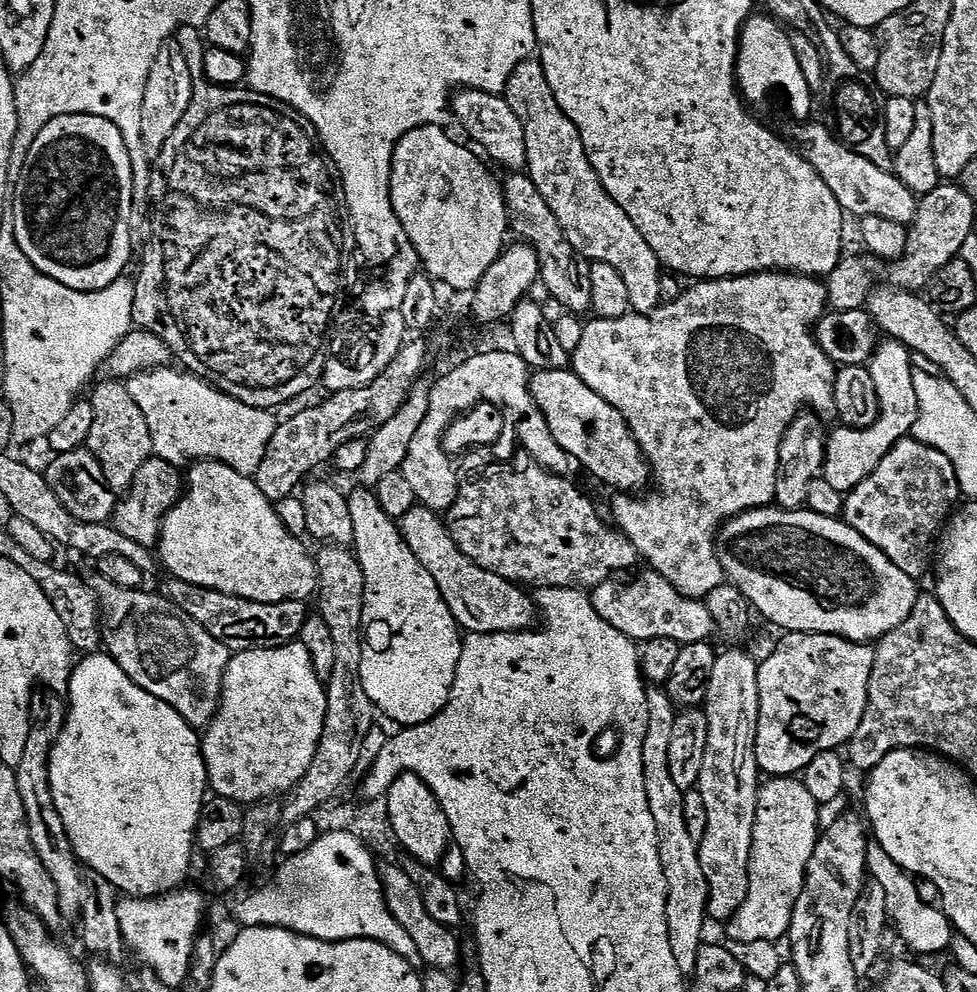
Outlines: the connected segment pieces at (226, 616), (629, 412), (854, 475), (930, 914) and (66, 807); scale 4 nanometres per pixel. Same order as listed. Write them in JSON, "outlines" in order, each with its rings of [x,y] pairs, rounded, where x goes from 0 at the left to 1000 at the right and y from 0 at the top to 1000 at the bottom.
{"outlines":[[[[184,589],[183,612],[188,620],[207,631],[220,645],[231,650],[241,659],[261,653],[288,653],[302,646],[317,620],[316,611],[309,605],[294,605],[284,609],[260,607],[243,601],[232,601],[223,595],[211,595],[198,589]]],[[[773,274],[771,278],[748,278],[742,282],[723,282],[720,284],[709,285],[709,290],[705,292],[697,293],[694,301],[690,304],[681,305],[680,310],[676,310],[667,320],[663,319],[650,319],[650,317],[644,317],[633,321],[632,323],[616,323],[613,321],[603,322],[598,329],[598,336],[596,337],[596,345],[592,349],[592,353],[588,353],[583,357],[583,371],[584,374],[590,376],[592,381],[596,381],[596,385],[600,385],[600,389],[604,389],[604,393],[608,393],[608,397],[612,397],[616,401],[620,401],[620,405],[624,405],[624,409],[628,409],[628,413],[633,413],[633,417],[637,417],[637,421],[643,426],[643,432],[647,434],[647,440],[653,446],[653,450],[659,456],[659,462],[663,465],[663,471],[666,479],[669,481],[669,488],[676,491],[676,496],[664,495],[662,498],[635,498],[629,502],[631,505],[626,508],[626,520],[629,531],[634,535],[638,536],[639,541],[650,550],[656,566],[663,565],[662,572],[666,576],[672,577],[682,583],[683,587],[688,588],[693,596],[700,600],[704,604],[720,606],[727,598],[736,593],[742,592],[743,582],[741,580],[741,573],[737,569],[737,559],[733,557],[733,542],[738,532],[745,527],[751,520],[758,520],[760,516],[767,516],[773,512],[785,512],[793,505],[793,488],[794,488],[794,476],[798,473],[798,451],[800,450],[800,444],[805,438],[805,433],[813,425],[813,421],[818,419],[820,415],[824,413],[830,413],[836,417],[849,417],[855,416],[855,385],[857,379],[857,368],[852,366],[850,360],[842,355],[836,345],[833,332],[840,322],[842,322],[844,316],[849,314],[847,305],[847,291],[844,283],[839,280],[832,280],[830,278],[817,278],[809,274]]],[[[910,342],[898,350],[887,371],[894,379],[901,402],[901,419],[886,432],[857,430],[857,435],[846,441],[843,454],[841,481],[860,497],[872,496],[911,458],[921,444],[932,436],[940,421],[940,397],[936,397],[934,356],[925,347]]],[[[895,845],[888,848],[888,883],[907,901],[907,917],[909,926],[915,932],[920,947],[925,947],[925,952],[933,960],[939,960],[942,964],[954,964],[957,960],[969,961],[976,945],[976,936],[969,923],[957,910],[949,911],[942,904],[942,899],[938,896],[939,888],[932,879],[928,879]]],[[[90,659],[85,662],[86,665],[77,670],[74,675],[73,682],[68,693],[68,706],[72,713],[69,715],[66,723],[66,735],[63,740],[57,746],[57,751],[53,754],[51,760],[51,796],[55,800],[55,813],[59,817],[59,821],[63,825],[63,833],[68,833],[68,841],[72,845],[74,855],[78,858],[78,866],[82,868],[87,876],[95,875],[104,886],[111,890],[120,900],[126,901],[128,904],[160,904],[166,903],[168,900],[179,899],[183,896],[188,886],[192,883],[192,874],[197,871],[197,855],[199,859],[199,852],[201,851],[201,834],[205,828],[205,819],[209,816],[209,808],[211,799],[214,797],[215,791],[213,789],[213,777],[209,771],[209,756],[207,753],[207,742],[202,735],[197,734],[191,728],[190,724],[186,724],[186,720],[182,720],[182,716],[178,716],[178,712],[174,712],[170,708],[166,708],[162,704],[158,704],[158,700],[154,700],[149,696],[145,696],[139,689],[130,681],[125,675],[125,671],[121,671],[121,667],[116,661],[110,659]]]]}

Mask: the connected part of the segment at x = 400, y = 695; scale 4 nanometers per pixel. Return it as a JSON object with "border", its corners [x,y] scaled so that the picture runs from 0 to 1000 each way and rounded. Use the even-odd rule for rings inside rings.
{"border":[[[373,490],[366,492],[365,496],[362,498],[359,497],[355,503],[359,525],[362,528],[362,540],[359,551],[362,553],[364,564],[368,566],[371,579],[374,580],[373,614],[371,615],[373,653],[371,654],[368,673],[371,692],[374,693],[375,700],[378,701],[379,708],[382,709],[385,718],[389,720],[394,718],[405,729],[405,732],[431,730],[437,726],[443,726],[459,711],[459,707],[463,705],[463,693],[465,692],[465,683],[467,682],[467,672],[471,666],[473,637],[467,625],[461,619],[461,611],[456,611],[456,607],[448,595],[448,587],[444,587],[444,583],[440,583],[440,575],[436,575],[436,571],[432,571],[432,567],[428,567],[428,563],[424,563],[424,554],[420,554],[420,550],[416,550],[414,540],[409,537],[408,527],[398,521],[389,512],[384,495],[378,494]]]}

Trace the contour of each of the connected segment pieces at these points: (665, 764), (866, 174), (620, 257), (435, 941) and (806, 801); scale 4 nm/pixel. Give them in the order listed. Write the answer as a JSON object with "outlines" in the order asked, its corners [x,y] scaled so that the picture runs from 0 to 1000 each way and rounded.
{"outlines":[[[[667,692],[663,694],[662,708],[662,738],[655,766],[655,783],[660,786],[663,814],[675,843],[676,869],[683,889],[682,933],[687,959],[696,980],[706,984],[713,974],[714,958],[721,953],[721,933],[725,930],[726,890],[719,878],[713,846],[711,842],[708,843],[704,833],[702,800],[694,795],[686,781],[686,749],[694,721],[691,707],[681,695]]],[[[823,123],[818,126],[813,148],[821,160],[829,163],[833,171],[837,171],[841,183],[850,188],[850,196],[858,200],[865,215],[869,219],[894,218],[926,228],[931,227],[938,219],[940,199],[910,170],[895,167],[895,163],[882,159],[882,155],[878,155],[873,149],[866,148],[846,124],[831,124]]],[[[537,58],[526,75],[522,75],[518,100],[526,115],[530,115],[538,135],[539,176],[545,178],[547,188],[551,188],[551,196],[559,200],[559,208],[567,212],[567,220],[571,220],[571,228],[575,228],[579,240],[583,240],[583,248],[604,264],[628,268],[649,300],[675,299],[676,262],[669,252],[665,252],[661,240],[653,236],[649,224],[645,224],[616,188],[596,147],[592,127],[588,127],[571,107],[571,99],[567,99],[567,91],[563,91],[563,83],[559,83],[559,71],[552,59]]],[[[397,869],[389,875],[389,888],[393,894],[393,908],[399,917],[399,921],[403,921],[403,925],[407,929],[407,933],[411,933],[411,938],[416,938],[416,942],[420,942],[420,946],[424,949],[424,954],[428,954],[428,962],[431,969],[439,977],[455,982],[462,981],[463,975],[470,973],[473,968],[473,952],[467,949],[467,940],[462,935],[458,935],[454,931],[444,929],[444,925],[440,925],[440,920],[436,917],[436,913],[432,910],[432,901],[428,897],[428,893],[420,885],[417,874],[410,873],[408,870]]],[[[795,782],[781,787],[774,818],[774,840],[770,850],[770,874],[767,875],[768,897],[764,909],[744,928],[745,944],[760,954],[768,950],[798,950],[808,943],[811,918],[823,896],[827,870],[839,846],[840,811],[825,796],[822,785]]]]}

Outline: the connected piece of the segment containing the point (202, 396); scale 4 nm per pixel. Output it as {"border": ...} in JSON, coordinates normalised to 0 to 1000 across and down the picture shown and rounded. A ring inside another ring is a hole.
{"border":[[[179,370],[160,371],[157,375],[142,375],[130,384],[129,390],[133,401],[141,405],[141,413],[149,421],[149,429],[154,429],[154,442],[156,443],[156,455],[163,463],[183,469],[184,464],[192,463],[192,466],[207,464],[222,464],[224,468],[235,470],[244,478],[261,481],[268,464],[272,460],[276,444],[280,442],[285,428],[284,421],[273,411],[261,411],[252,409],[247,403],[241,403],[237,399],[225,394],[214,384],[198,379],[191,374],[179,375]]]}

